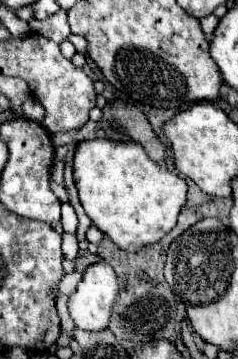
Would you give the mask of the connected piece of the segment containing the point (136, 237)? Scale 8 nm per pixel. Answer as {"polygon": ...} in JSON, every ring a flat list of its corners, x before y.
{"polygon":[[93,139,93,141,77,143,75,157,73,157,73,179,79,191,83,209,93,221,93,225,101,233,105,233,119,249,125,249,125,251,137,251,165,237,175,227,177,215,185,205,185,195,187,195,185,179,151,161,145,149,141,149,141,145,133,141,115,143,111,139]]}

